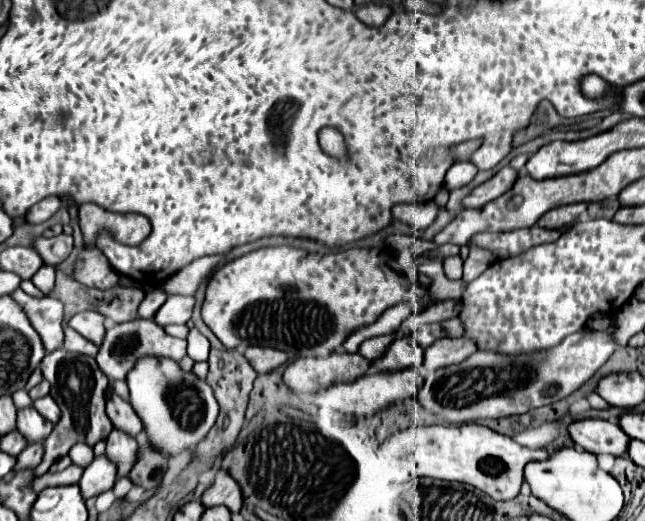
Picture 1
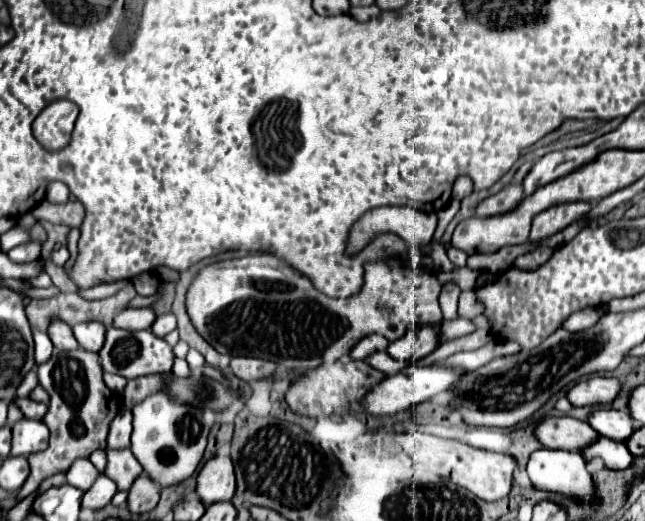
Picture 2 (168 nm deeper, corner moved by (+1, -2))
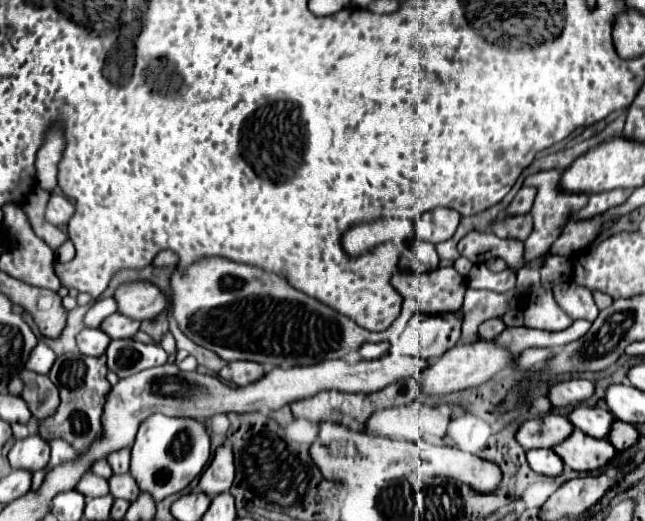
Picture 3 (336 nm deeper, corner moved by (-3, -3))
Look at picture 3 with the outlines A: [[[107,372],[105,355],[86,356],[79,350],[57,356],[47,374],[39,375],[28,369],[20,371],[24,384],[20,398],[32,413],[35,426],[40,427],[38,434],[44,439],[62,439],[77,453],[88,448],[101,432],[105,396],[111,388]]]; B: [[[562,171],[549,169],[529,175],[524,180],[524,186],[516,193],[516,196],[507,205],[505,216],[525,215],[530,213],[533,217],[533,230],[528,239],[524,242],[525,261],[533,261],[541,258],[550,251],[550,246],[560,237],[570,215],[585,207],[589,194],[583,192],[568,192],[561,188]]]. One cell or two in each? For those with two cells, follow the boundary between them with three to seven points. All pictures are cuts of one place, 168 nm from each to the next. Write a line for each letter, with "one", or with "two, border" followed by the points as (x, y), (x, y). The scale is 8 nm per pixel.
A: two, border (47, 373), (47, 377), (57, 389), (60, 402), (52, 414), (36, 422)
B: two, border (524, 186), (532, 186), (536, 192), (529, 212)

